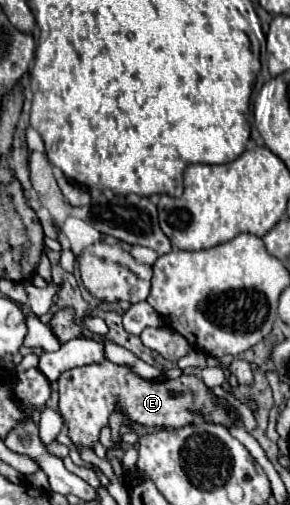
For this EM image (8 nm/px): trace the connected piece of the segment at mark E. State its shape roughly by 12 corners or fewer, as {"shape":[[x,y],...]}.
{"shape":[[104,361],[64,371],[68,437],[94,447],[118,401],[132,423],[240,425],[194,375],[152,383]]}

